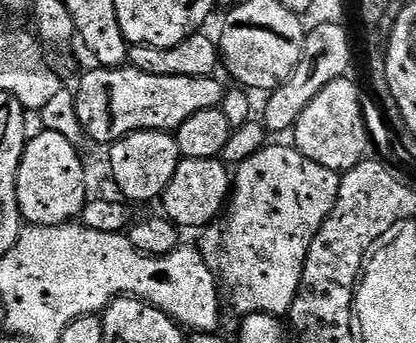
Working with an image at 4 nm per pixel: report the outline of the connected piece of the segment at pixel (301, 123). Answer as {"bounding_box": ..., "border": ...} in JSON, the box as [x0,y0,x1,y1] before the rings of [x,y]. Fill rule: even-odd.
{"bounding_box":[293,78,369,174],"border":[[[351,78],[329,82],[329,86],[325,86],[325,90],[305,106],[301,118],[297,118],[293,135],[294,147],[305,158],[317,162],[317,166],[325,166],[340,174],[356,168],[369,152],[369,124],[365,116],[363,120],[358,86]]]}

